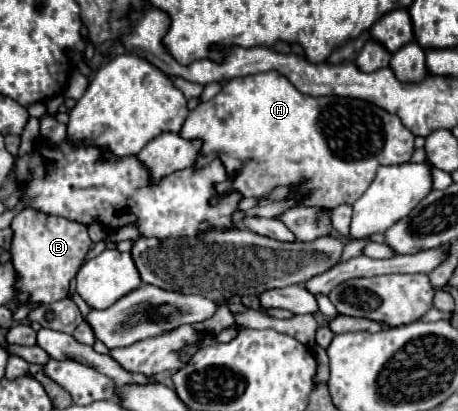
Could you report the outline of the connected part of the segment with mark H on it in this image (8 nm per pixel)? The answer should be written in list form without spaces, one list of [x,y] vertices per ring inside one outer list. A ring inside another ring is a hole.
[[[275,71],[227,81],[211,101],[199,103],[195,111],[189,113],[181,135],[185,135],[185,139],[203,141],[203,149],[195,161],[197,167],[203,167],[209,159],[221,159],[229,171],[241,171],[241,175],[233,179],[233,187],[245,191],[245,197],[261,197],[279,185],[291,185],[305,179],[303,189],[311,191],[305,205],[329,209],[353,205],[375,179],[379,165],[407,163],[415,151],[413,133],[397,115],[361,99],[305,95]]]

